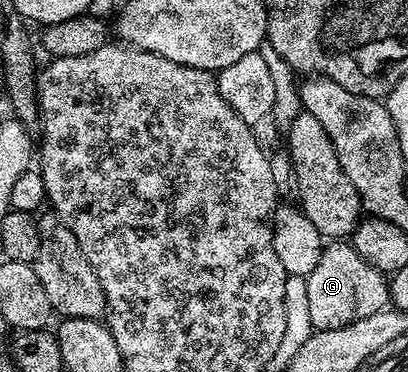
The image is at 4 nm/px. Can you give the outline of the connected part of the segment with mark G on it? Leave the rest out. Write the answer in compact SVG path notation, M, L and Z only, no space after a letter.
M335 240L322 250L312 273L307 275L308 310L317 331L342 328L361 317L385 310L389 306L390 286L387 276L356 253L351 242Z

